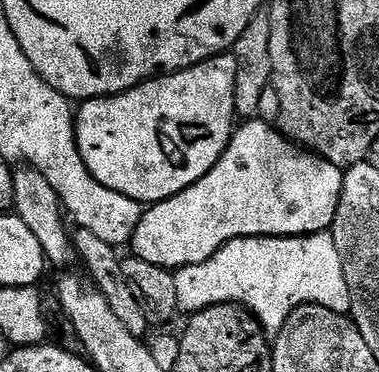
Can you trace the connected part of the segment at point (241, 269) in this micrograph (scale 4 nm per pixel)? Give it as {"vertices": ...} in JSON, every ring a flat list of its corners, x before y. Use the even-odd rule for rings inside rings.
{"vertices":[[329,231,304,236,237,237,216,250,207,261,177,269,174,281,178,306,183,313,193,314,217,304,240,304,253,312,267,334,278,333,284,322,288,322,292,310,305,304,324,306,343,314,350,311,348,282,344,282,344,262,340,262,340,250,336,250,336,242]]}

